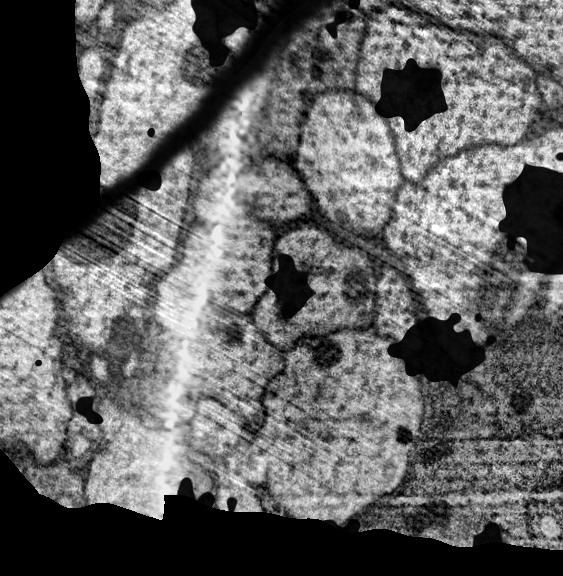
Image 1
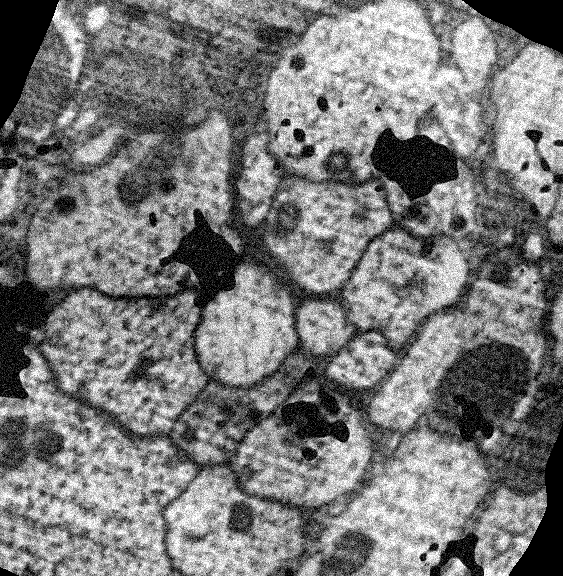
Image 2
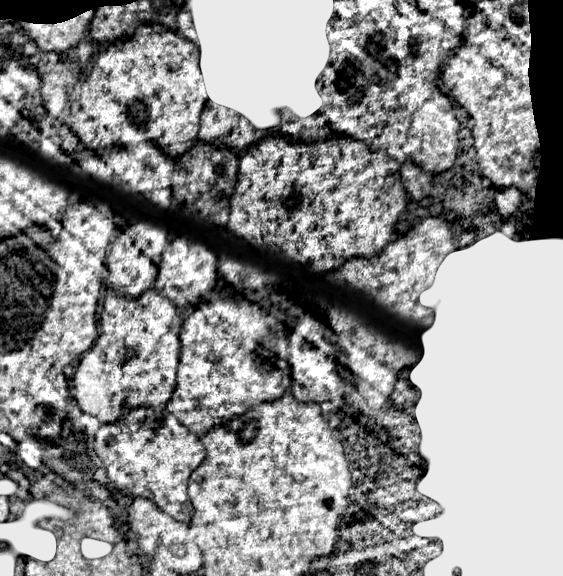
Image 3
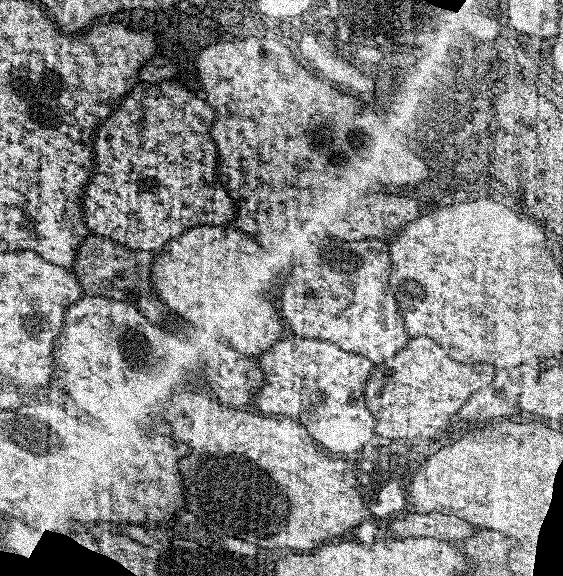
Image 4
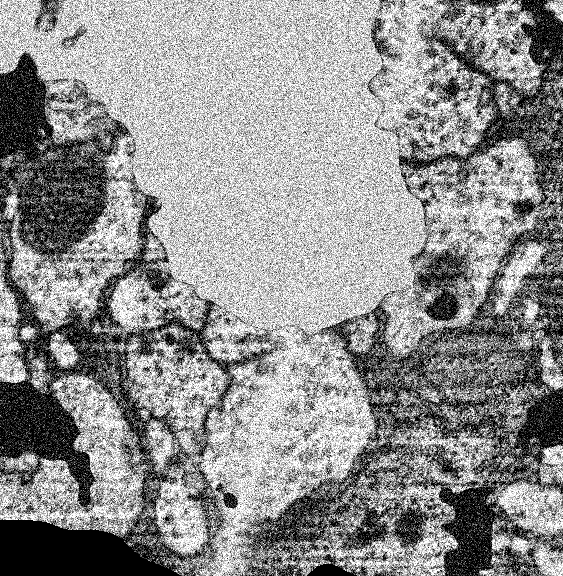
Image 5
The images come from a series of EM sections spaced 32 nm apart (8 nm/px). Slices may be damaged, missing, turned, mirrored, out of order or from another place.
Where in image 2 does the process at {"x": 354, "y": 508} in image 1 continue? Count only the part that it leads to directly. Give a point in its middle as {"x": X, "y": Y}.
{"x": 351, "y": 92}

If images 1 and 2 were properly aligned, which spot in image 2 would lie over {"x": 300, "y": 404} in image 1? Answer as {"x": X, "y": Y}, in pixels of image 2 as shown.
{"x": 381, "y": 120}

